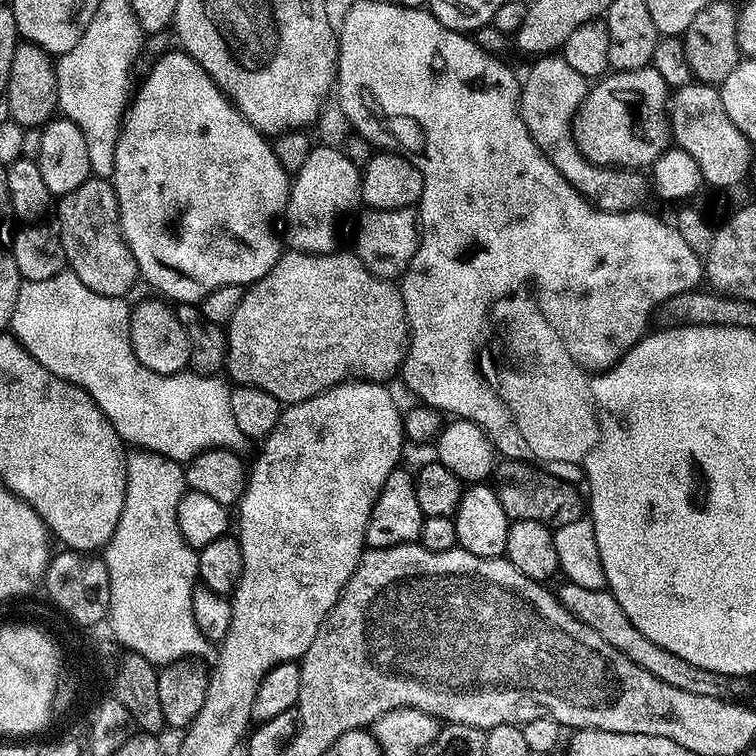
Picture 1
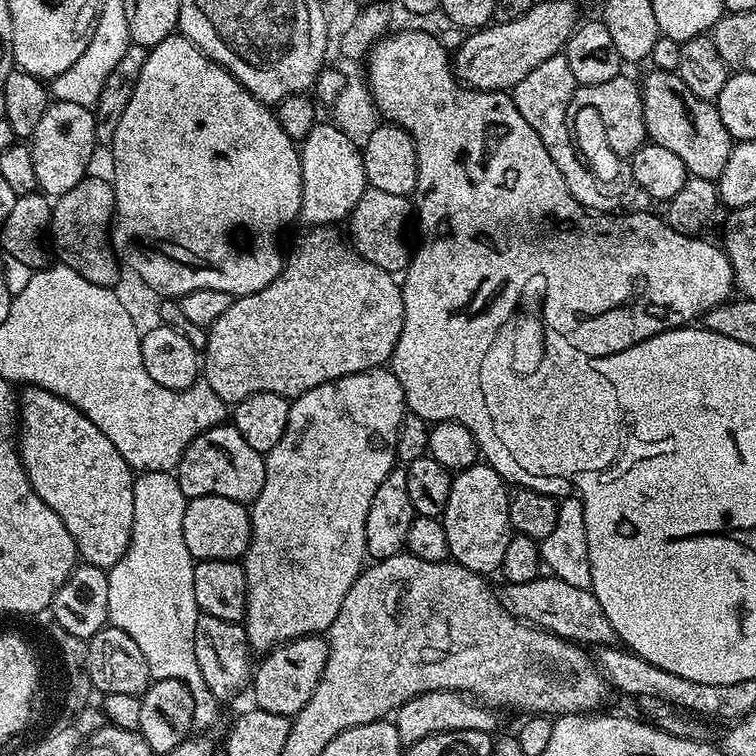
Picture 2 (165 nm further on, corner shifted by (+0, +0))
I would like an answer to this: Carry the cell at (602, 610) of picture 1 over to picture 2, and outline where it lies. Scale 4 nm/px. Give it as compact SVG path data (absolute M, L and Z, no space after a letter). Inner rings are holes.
M548 574L543 578L537 578L530 582L508 584L505 589L504 596L502 592L503 605L521 621L537 625L546 629L547 632L553 632L555 636L562 636L565 640L579 642L584 646L593 646L592 644L596 644L595 646L608 646L617 639L616 631L610 626L610 618L606 618L598 598L587 587L562 582L556 579L555 576Z

